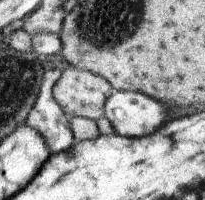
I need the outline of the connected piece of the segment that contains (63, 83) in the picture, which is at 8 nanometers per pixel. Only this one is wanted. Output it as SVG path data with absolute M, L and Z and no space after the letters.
M76 67L66 68L53 88L54 98L71 119L104 117L104 107L114 88L103 76Z

